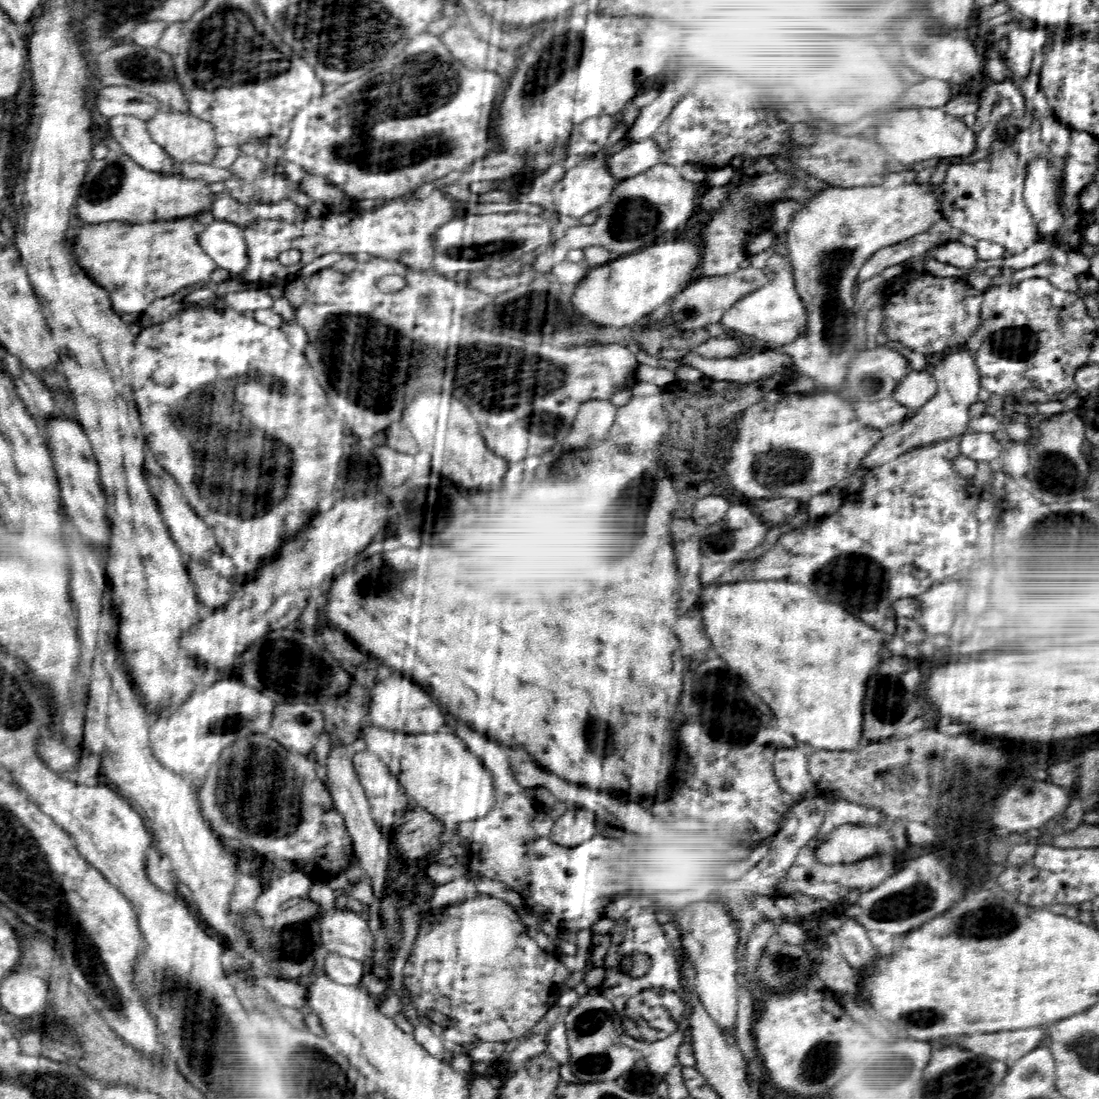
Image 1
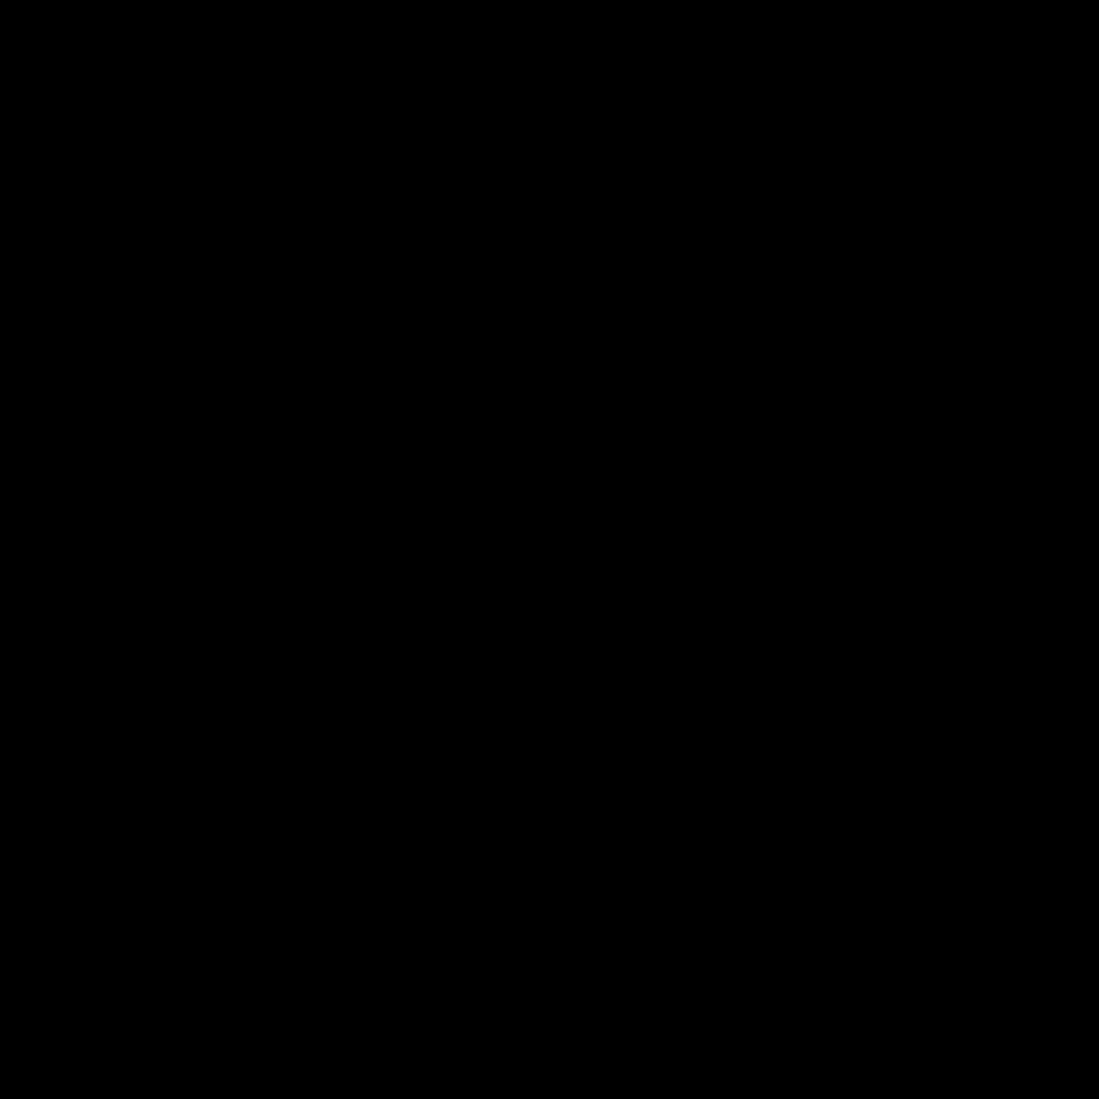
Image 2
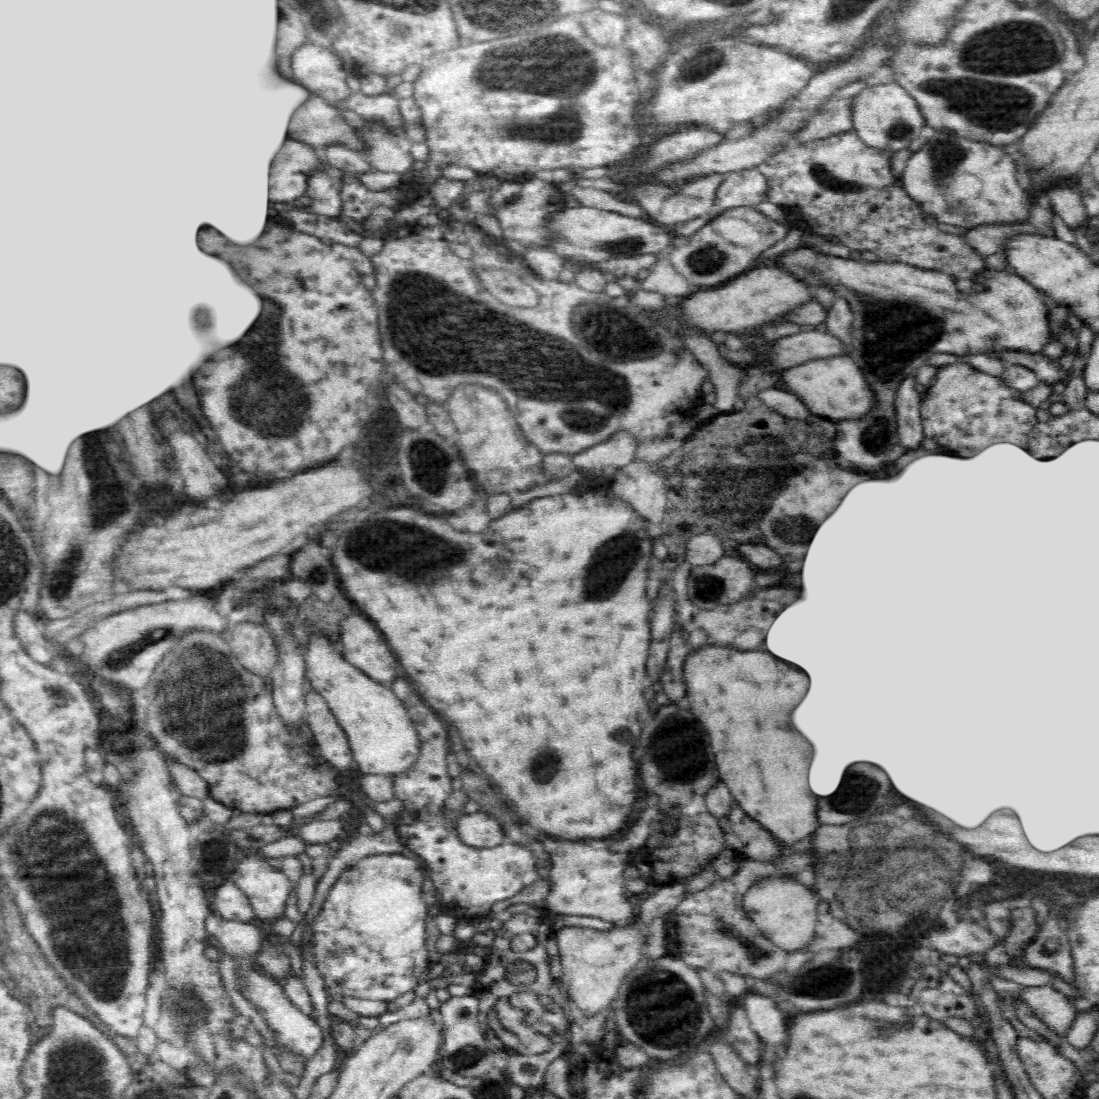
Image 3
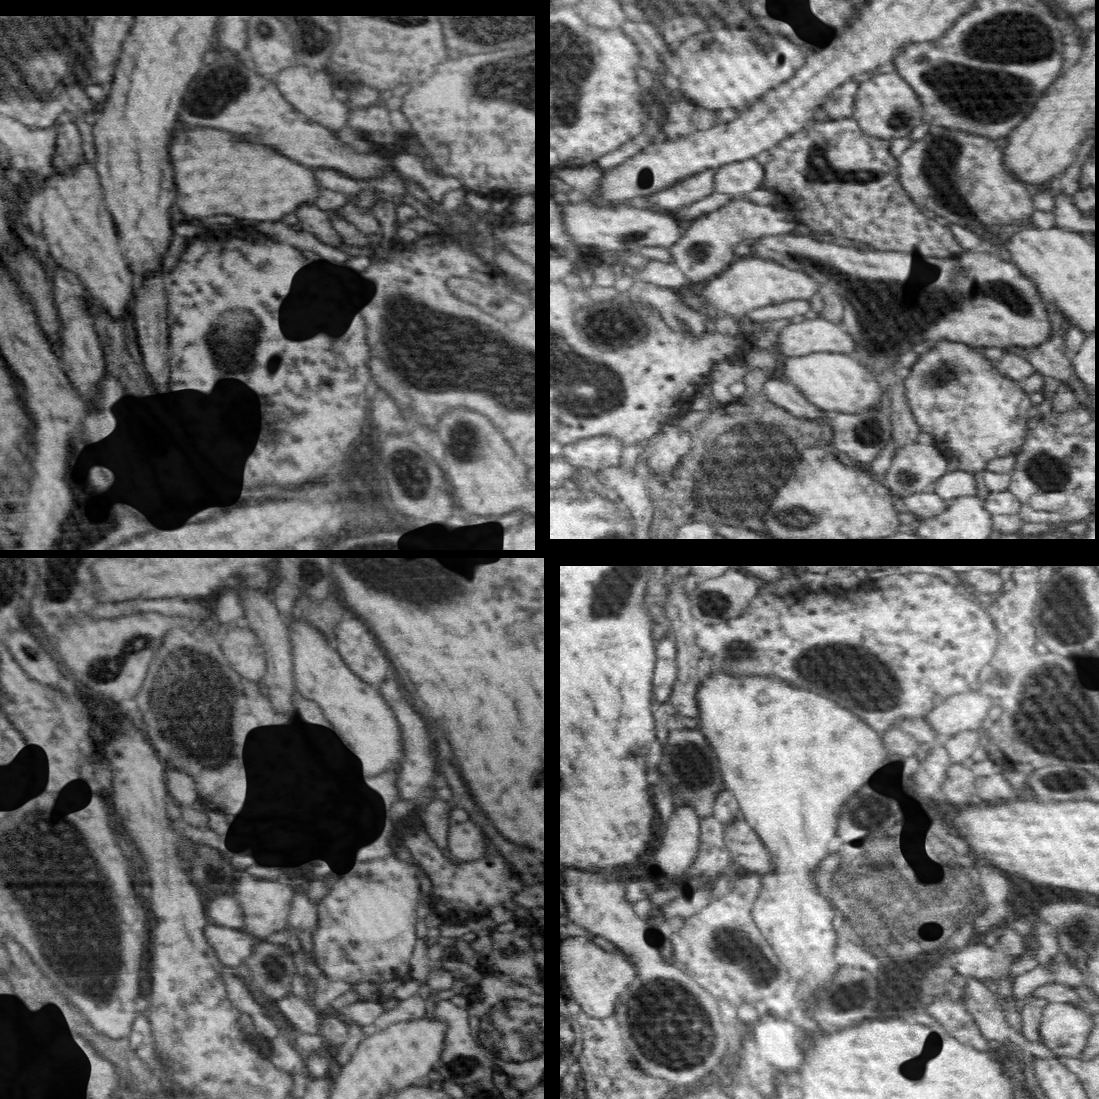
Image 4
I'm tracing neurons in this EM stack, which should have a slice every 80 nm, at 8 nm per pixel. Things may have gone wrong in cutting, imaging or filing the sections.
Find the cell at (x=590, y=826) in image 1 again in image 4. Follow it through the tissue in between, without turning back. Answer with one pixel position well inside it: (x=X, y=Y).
(x=466, y=842)

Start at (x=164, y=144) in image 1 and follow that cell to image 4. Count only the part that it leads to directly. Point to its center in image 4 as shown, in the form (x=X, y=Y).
(x=307, y=90)

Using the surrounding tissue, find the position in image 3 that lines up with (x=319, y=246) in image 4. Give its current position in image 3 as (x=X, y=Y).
(x=334, y=230)

